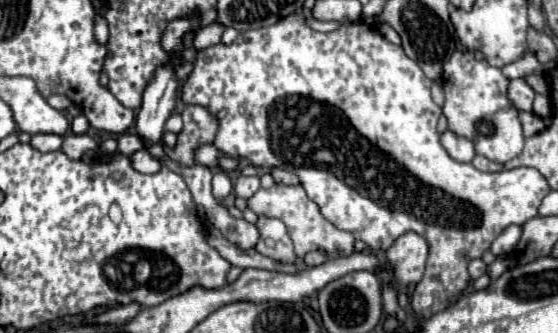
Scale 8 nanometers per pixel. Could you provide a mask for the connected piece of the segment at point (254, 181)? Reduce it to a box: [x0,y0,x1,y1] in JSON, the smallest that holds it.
[234,176,260,198]

